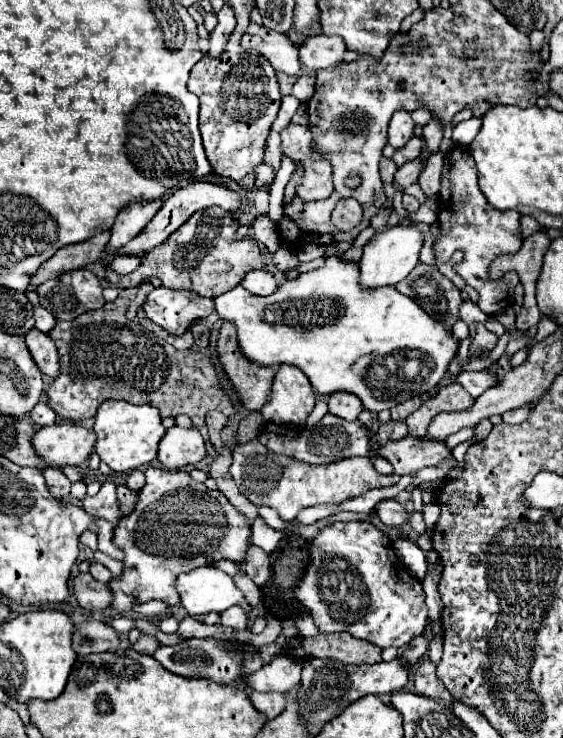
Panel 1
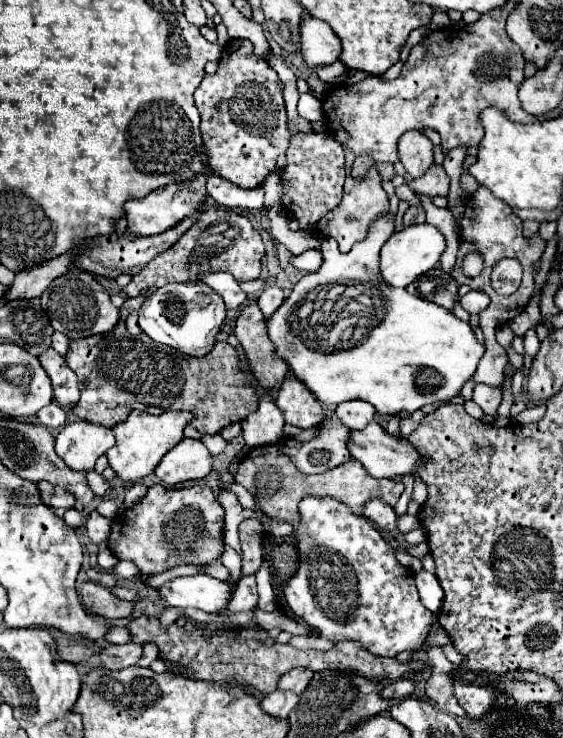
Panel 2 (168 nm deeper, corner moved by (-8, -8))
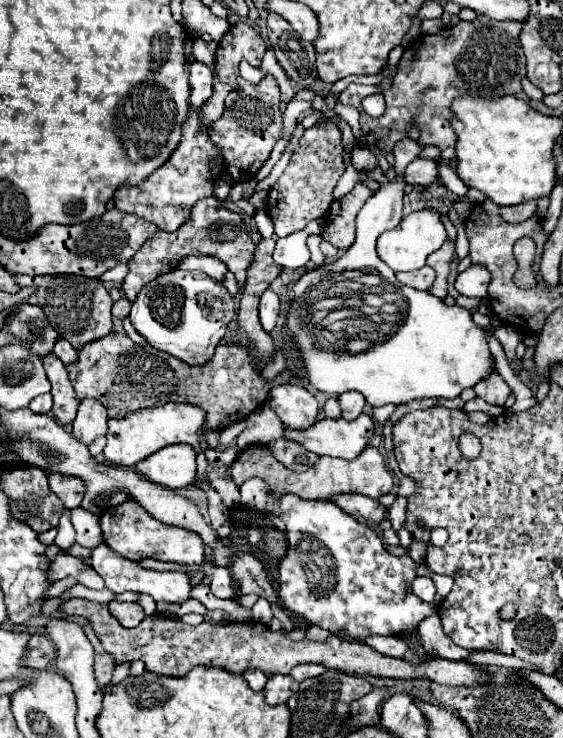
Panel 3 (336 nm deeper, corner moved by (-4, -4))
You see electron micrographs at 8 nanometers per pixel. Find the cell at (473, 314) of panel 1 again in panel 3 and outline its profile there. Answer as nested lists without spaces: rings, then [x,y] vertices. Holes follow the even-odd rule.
[[[471,264],[467,270],[459,272],[455,280],[455,288],[463,296],[473,296],[473,298],[485,298],[487,296],[487,286],[489,286],[489,270],[479,264]]]

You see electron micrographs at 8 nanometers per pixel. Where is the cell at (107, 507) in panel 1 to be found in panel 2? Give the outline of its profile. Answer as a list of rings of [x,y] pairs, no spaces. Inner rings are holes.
[[[93,510],[93,512],[89,514],[85,528],[87,528],[87,534],[89,534],[89,538],[91,538],[91,542],[93,542],[93,544],[107,541],[107,538],[109,538],[111,522],[113,522],[111,518],[101,516],[97,510]]]

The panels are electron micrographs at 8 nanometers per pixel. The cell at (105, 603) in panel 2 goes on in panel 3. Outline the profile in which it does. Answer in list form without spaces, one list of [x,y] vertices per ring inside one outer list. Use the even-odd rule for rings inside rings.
[[[111,602],[109,604],[109,612],[125,626],[125,628],[133,628],[139,626],[141,620],[145,618],[145,612],[139,604],[129,604],[129,602]]]

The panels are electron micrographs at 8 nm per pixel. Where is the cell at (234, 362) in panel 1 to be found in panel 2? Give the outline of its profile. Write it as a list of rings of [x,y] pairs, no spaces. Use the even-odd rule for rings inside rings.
[[[251,300],[239,314],[235,324],[235,338],[245,350],[249,370],[255,380],[267,390],[275,390],[287,376],[287,364],[273,354],[273,342],[267,336],[265,316],[255,300]]]

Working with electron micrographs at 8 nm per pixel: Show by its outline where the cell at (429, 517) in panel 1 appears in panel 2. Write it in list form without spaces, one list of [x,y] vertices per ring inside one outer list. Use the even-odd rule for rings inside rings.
[[[421,524],[421,526],[417,526],[415,530],[411,530],[409,534],[405,534],[405,540],[407,540],[409,544],[419,544],[419,542],[427,542],[427,530],[425,530],[425,526]]]

